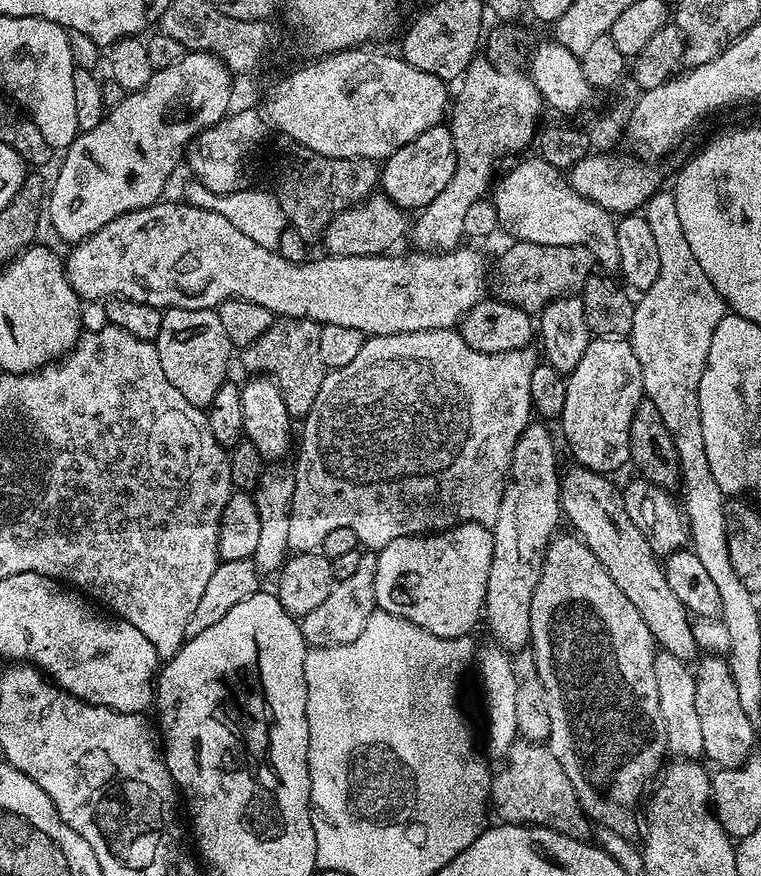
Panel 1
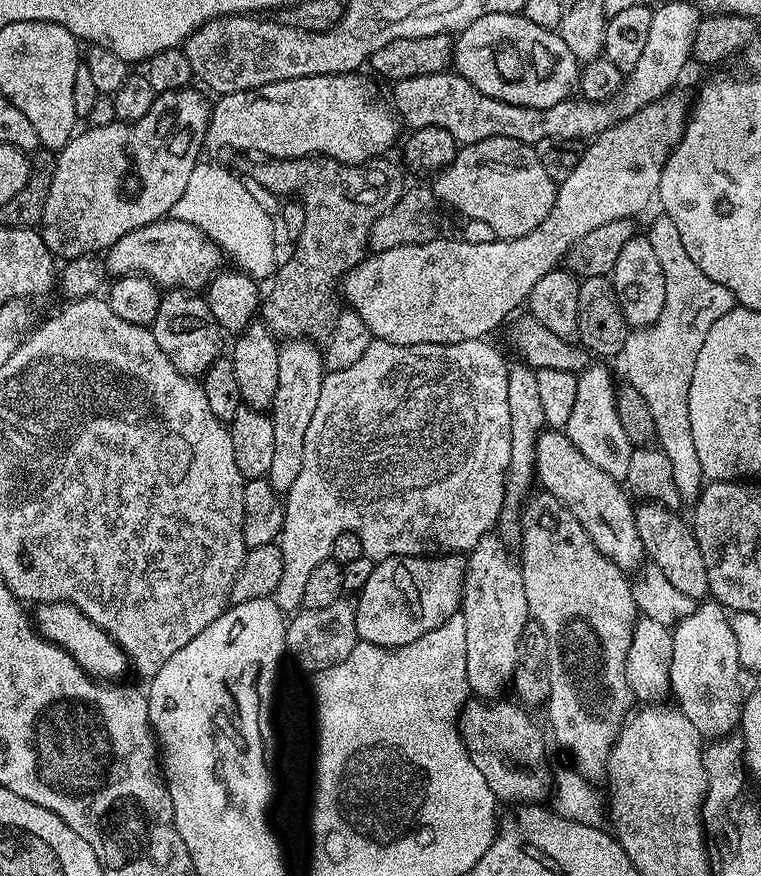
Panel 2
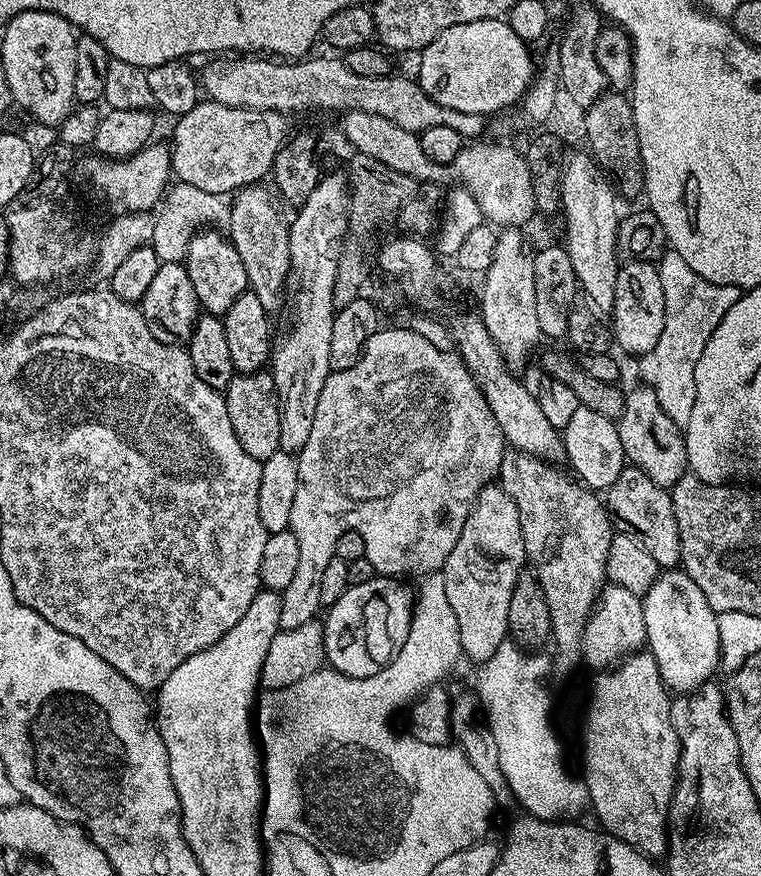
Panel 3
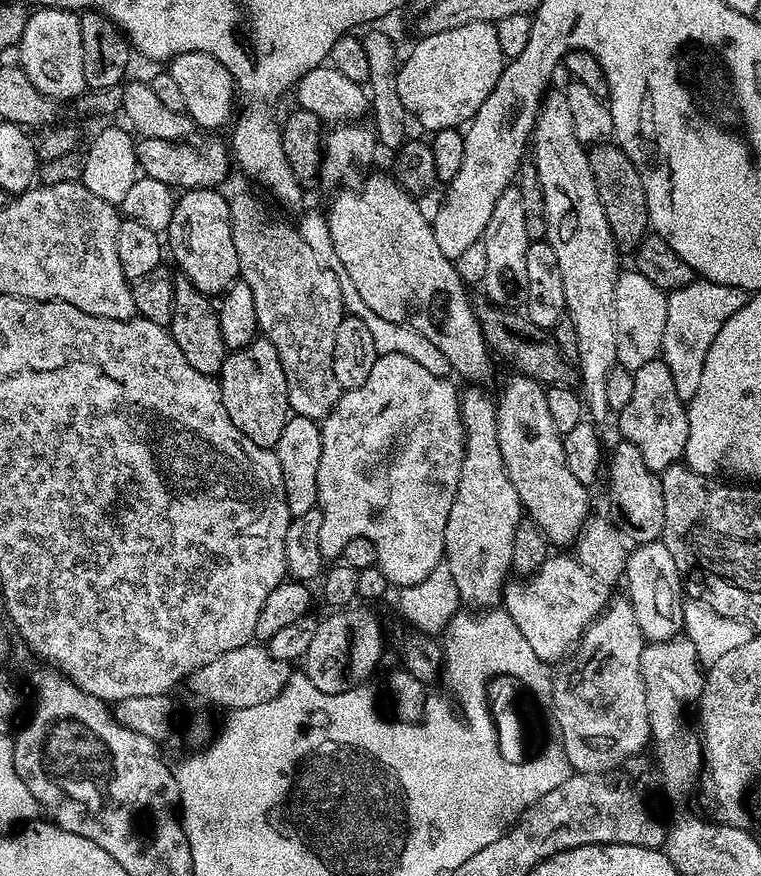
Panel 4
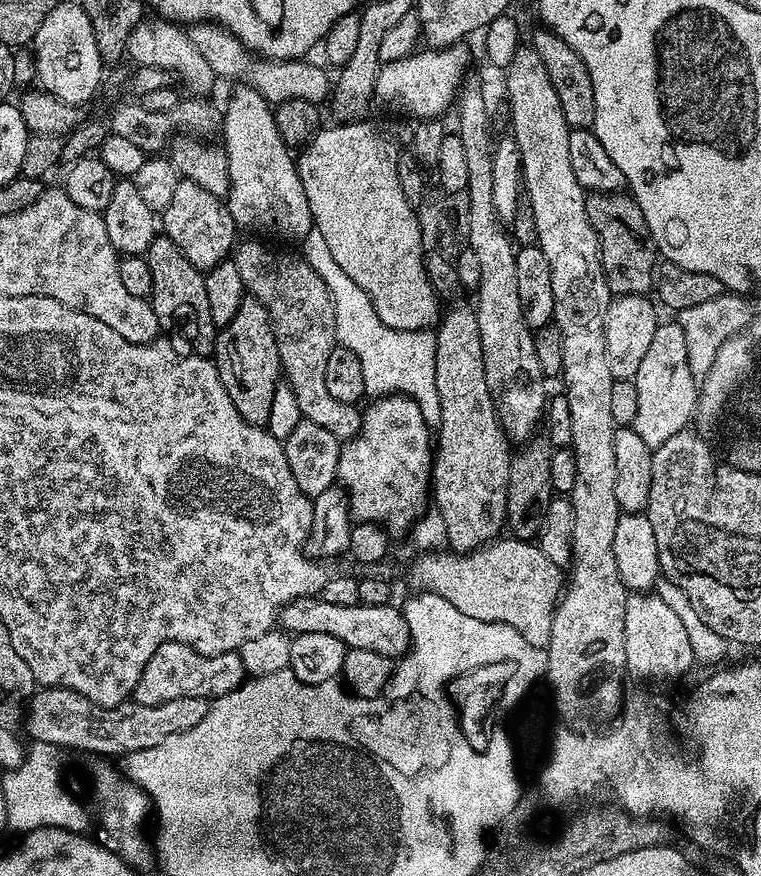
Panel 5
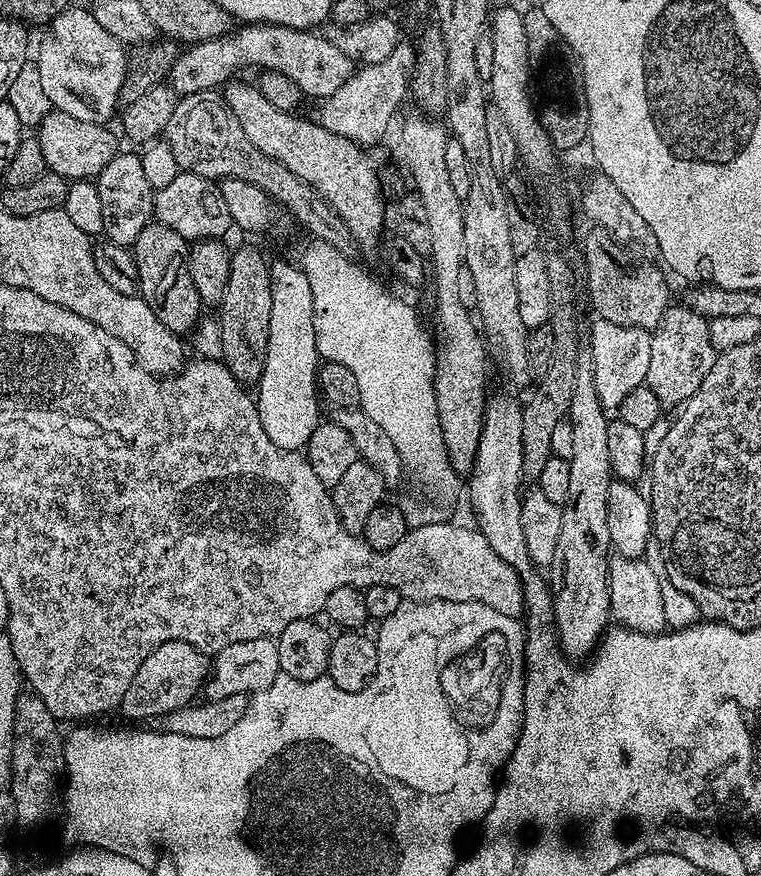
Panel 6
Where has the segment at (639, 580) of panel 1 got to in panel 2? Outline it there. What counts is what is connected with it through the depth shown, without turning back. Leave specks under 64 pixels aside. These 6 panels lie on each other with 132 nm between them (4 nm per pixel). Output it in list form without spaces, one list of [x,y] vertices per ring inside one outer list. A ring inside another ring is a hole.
[[[545,430],[540,433],[536,440],[536,480],[543,491],[549,492],[558,502],[562,502],[574,514],[578,522],[582,522],[582,530],[590,534],[590,542],[598,546],[598,550],[610,562],[614,562],[626,574],[632,574],[641,567],[645,559],[642,538],[638,538],[638,526],[636,525],[636,508],[628,501],[629,493],[621,481],[610,478],[606,470],[598,470],[574,442],[570,442],[567,431],[564,430]]]

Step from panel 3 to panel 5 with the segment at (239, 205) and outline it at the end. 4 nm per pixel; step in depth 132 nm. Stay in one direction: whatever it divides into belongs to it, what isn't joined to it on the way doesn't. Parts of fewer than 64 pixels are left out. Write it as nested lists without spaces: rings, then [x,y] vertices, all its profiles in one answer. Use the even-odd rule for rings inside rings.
[[[248,238],[248,241],[237,243],[234,249],[234,259],[238,266],[238,274],[242,274],[242,282],[245,289],[255,299],[266,306],[270,314],[270,322],[274,326],[274,338],[278,342],[278,354],[280,355],[280,367],[286,377],[287,384],[294,390],[294,398],[298,398],[298,408],[301,417],[318,426],[330,430],[341,442],[351,440],[360,429],[361,409],[354,404],[338,402],[326,390],[326,358],[330,358],[330,350],[338,346],[336,339],[336,307],[332,301],[330,290],[326,282],[304,261],[303,255],[287,256],[284,252],[275,252],[264,244],[259,244],[259,239]]]

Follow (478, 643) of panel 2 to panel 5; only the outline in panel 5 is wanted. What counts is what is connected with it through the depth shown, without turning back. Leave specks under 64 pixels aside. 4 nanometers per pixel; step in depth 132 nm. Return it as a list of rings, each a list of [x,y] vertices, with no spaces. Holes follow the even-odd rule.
[[[457,303],[443,313],[438,321],[436,334],[436,361],[434,382],[438,382],[440,423],[434,440],[431,495],[434,508],[446,522],[446,544],[451,551],[461,554],[473,552],[484,544],[491,544],[505,531],[508,518],[508,479],[512,452],[510,441],[500,426],[496,407],[486,386],[486,370],[482,366],[482,334],[478,330],[475,307]]]

